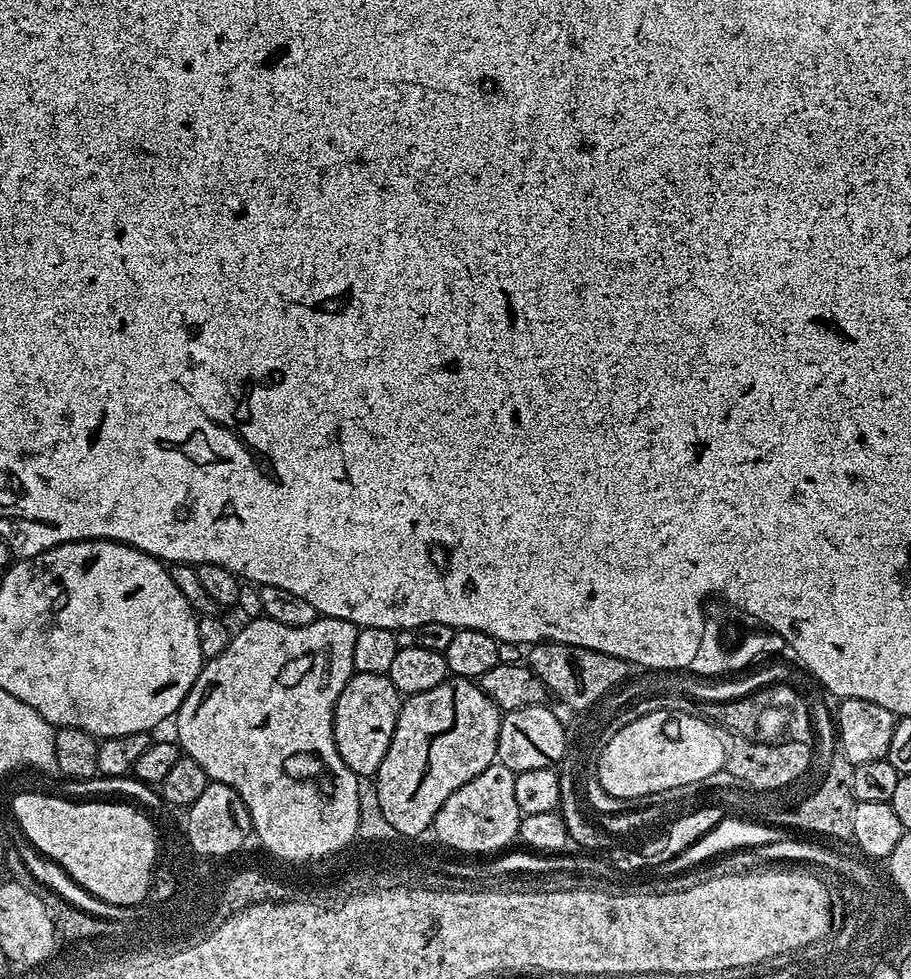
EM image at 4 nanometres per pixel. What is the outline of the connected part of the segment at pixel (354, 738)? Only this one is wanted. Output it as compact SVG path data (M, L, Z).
M356 672L346 682L336 703L332 729L342 762L346 762L346 766L357 778L375 777L382 766L382 758L386 758L386 750L394 738L401 703L402 693L386 674Z

